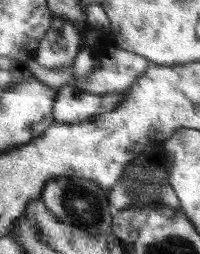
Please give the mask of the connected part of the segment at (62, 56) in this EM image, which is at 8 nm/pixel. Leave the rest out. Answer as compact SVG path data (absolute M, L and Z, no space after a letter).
M65 18L53 19L52 28L44 36L34 59L45 68L74 66L75 56L84 45L83 36Z

